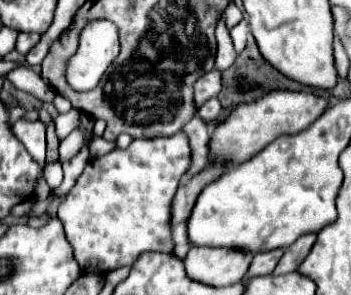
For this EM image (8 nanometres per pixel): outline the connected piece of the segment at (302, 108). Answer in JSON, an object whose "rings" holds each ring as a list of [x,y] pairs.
{"rings":[[[271,91],[263,95],[259,101],[237,107],[227,121],[219,123],[211,135],[211,155],[209,157],[229,157],[233,165],[251,159],[255,153],[265,149],[281,135],[295,135],[307,129],[317,117],[327,109],[327,99],[305,93],[305,91]]]}

